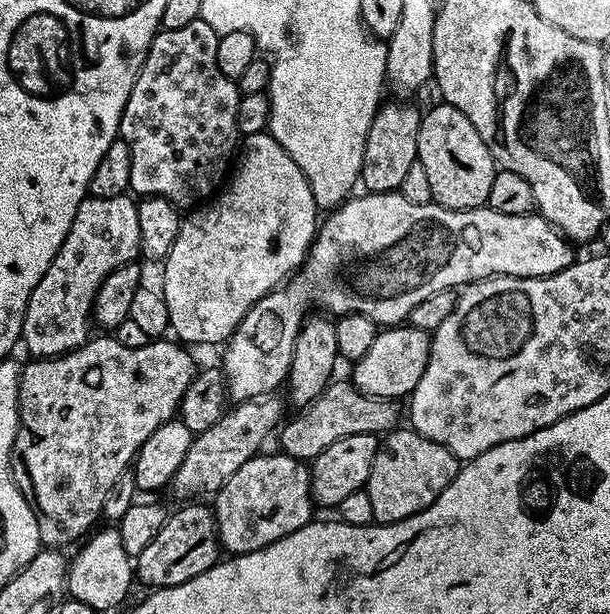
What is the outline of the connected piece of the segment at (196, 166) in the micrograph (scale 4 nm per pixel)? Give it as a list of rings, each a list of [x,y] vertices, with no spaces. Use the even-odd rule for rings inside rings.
[[[200,19],[180,30],[158,31],[151,42],[143,66],[131,86],[119,133],[120,139],[126,140],[131,150],[129,187],[138,197],[161,196],[176,204],[178,209],[189,210],[208,201],[222,187],[230,171],[239,144],[237,111],[242,95],[235,81],[219,70],[217,37],[217,32]]]

